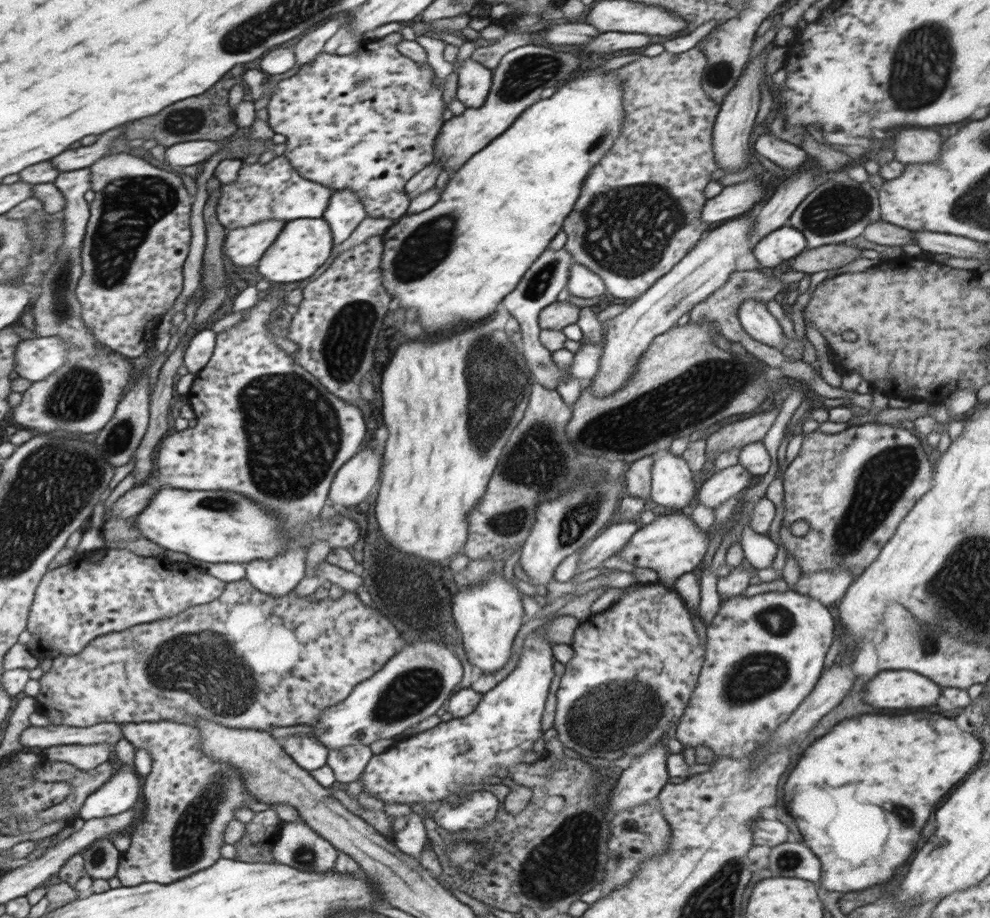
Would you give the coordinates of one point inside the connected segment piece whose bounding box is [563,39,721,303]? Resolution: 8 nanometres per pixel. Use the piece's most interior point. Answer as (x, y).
(630, 237)

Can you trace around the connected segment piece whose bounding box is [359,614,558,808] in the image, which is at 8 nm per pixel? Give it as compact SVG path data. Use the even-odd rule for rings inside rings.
M553 614L543 618L542 625L526 637L523 642L522 655L515 669L500 684L482 696L478 708L470 716L442 721L433 728L410 736L398 746L390 746L383 753L373 755L365 771L359 776L363 792L383 800L385 804L399 802L413 808L423 807L426 802L447 801L451 795L455 796L454 794L468 788L470 784L488 784L491 778L497 776L500 768L509 770L521 764L524 754L528 750L533 750L535 743L541 740L544 734L541 723L542 712L548 690L550 690L550 682L555 676L554 662L556 660L552 644L544 639L547 636L543 636L543 628L556 617L558 616Z

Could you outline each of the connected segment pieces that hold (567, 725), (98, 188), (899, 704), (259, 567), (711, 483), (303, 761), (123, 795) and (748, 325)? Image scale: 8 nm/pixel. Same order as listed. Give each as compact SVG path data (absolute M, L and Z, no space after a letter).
M640 583L632 585L623 590L620 598L604 612L591 613L591 615L582 621L574 631L571 647L574 649L574 656L570 662L565 664L564 674L561 676L559 688L556 693L558 704L554 719L554 728L559 733L559 740L564 747L571 748L583 756L592 756L592 758L606 758L606 760L616 761L618 758L628 756L629 758L640 756L652 746L661 742L662 735L667 730L679 724L679 719L685 711L691 694L696 688L696 683L701 673L702 665L705 661L705 646L701 643L699 634L695 629L691 618L690 610L683 598L673 587L664 586L661 583Z
M109 153L89 169L95 197L89 204L90 217L83 238L82 274L75 290L76 298L82 307L82 322L92 336L132 359L144 354L160 318L170 312L182 294L182 267L190 250L192 228L188 222L194 197L184 188L179 176L132 154Z
M886 670L866 684L864 702L876 708L920 708L936 704L940 686L910 670Z
M296 537L288 543L284 554L270 560L254 560L247 563L245 577L260 592L281 597L291 593L306 576L307 552Z
M739 462L716 472L702 484L700 495L696 496L693 506L701 504L708 508L718 508L726 499L745 491L751 478L752 474Z
M295 734L281 740L283 749L309 773L327 765L329 749L313 736Z
M124 737L115 744L112 759L118 762L117 772L84 801L78 813L82 819L117 815L140 804L142 778L135 771L135 751L135 746Z
M753 298L743 300L737 317L740 319L742 328L754 340L782 352L788 340L782 332L780 322L766 309L762 301Z

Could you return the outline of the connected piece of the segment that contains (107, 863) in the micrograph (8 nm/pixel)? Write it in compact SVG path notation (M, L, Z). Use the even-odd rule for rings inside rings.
M101 838L88 848L85 848L81 855L84 859L86 875L92 879L104 878L110 880L116 876L118 862L121 860L121 852L116 850L114 843Z

